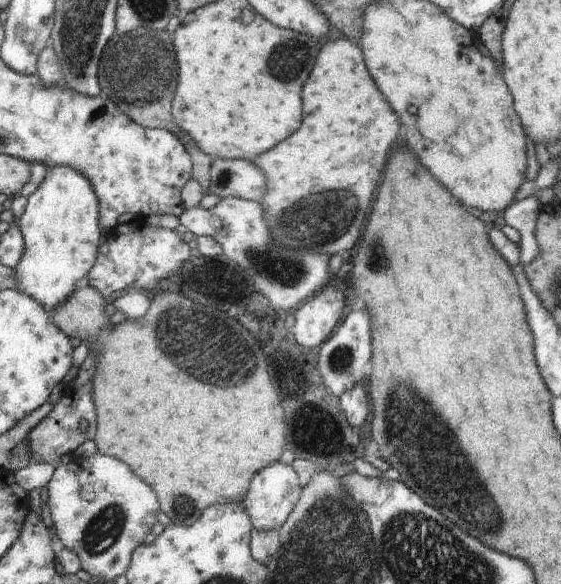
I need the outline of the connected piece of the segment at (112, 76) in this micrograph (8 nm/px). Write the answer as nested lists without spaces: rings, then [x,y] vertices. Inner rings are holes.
[[[146,28],[129,33],[116,33],[106,44],[98,63],[98,80],[101,95],[109,98],[131,121],[149,129],[171,132],[191,156],[191,178],[202,187],[204,194],[211,181],[213,156],[202,152],[194,139],[174,122],[172,98],[178,84],[178,63],[172,38],[168,31],[152,32]]]

